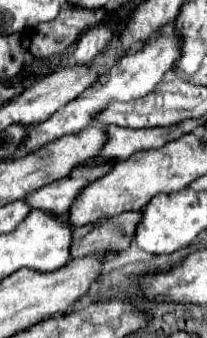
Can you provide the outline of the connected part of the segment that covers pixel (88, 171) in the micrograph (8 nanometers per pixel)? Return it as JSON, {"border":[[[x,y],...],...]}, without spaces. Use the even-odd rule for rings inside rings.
{"border":[[[114,162],[110,164],[100,164],[100,166],[90,166],[90,168],[74,168],[66,178],[62,180],[56,180],[36,192],[32,192],[30,196],[26,196],[26,204],[34,210],[42,210],[42,212],[50,212],[52,216],[58,216],[62,218],[68,208],[72,206],[72,202],[76,200],[78,192],[98,180],[100,176],[104,176],[108,172],[108,168],[112,166]]]}

